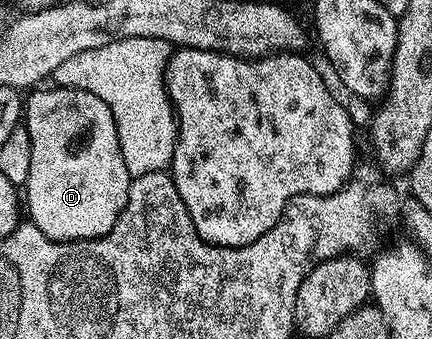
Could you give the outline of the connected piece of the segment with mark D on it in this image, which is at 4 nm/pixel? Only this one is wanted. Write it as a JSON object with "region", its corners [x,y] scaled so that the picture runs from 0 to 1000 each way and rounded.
{"region":[[[116,251],[109,268],[79,263],[56,292],[56,372],[65,404],[74,416],[74,487],[65,496],[65,534],[56,543],[56,611],[69,619],[67,655],[79,658],[116,705],[160,711],[167,705],[227,705],[234,693],[248,693],[269,664],[278,628],[289,617],[292,596],[301,587],[301,531],[296,487],[287,487],[287,451],[278,440],[269,357],[259,345],[259,322],[222,286],[222,274],[204,274],[183,257],[139,257]]]}

